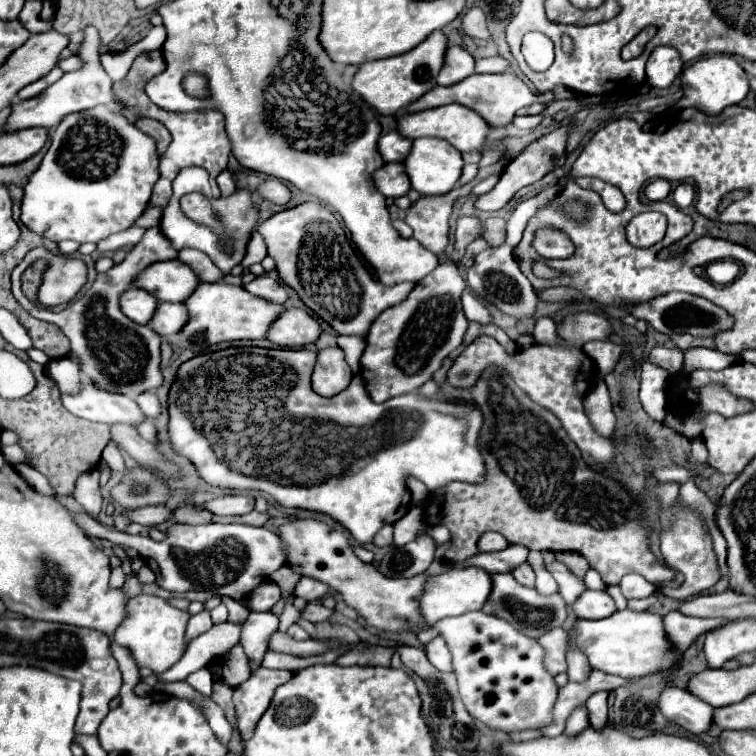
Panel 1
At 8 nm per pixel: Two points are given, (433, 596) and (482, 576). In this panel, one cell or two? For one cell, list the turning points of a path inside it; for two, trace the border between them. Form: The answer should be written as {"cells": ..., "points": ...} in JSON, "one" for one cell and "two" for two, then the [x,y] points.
{"cells":"one","points":[[459,594]]}

